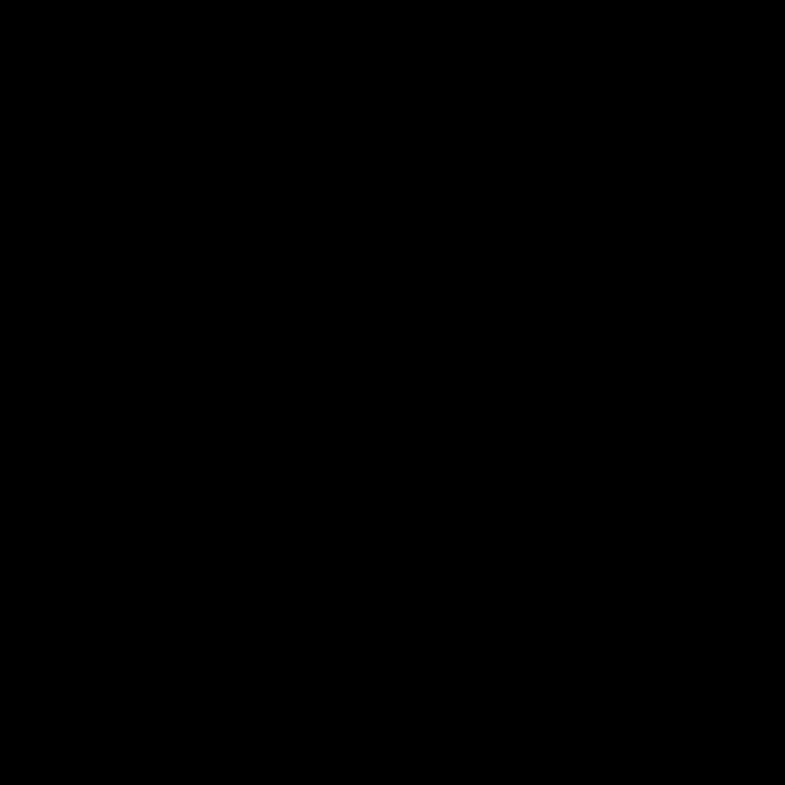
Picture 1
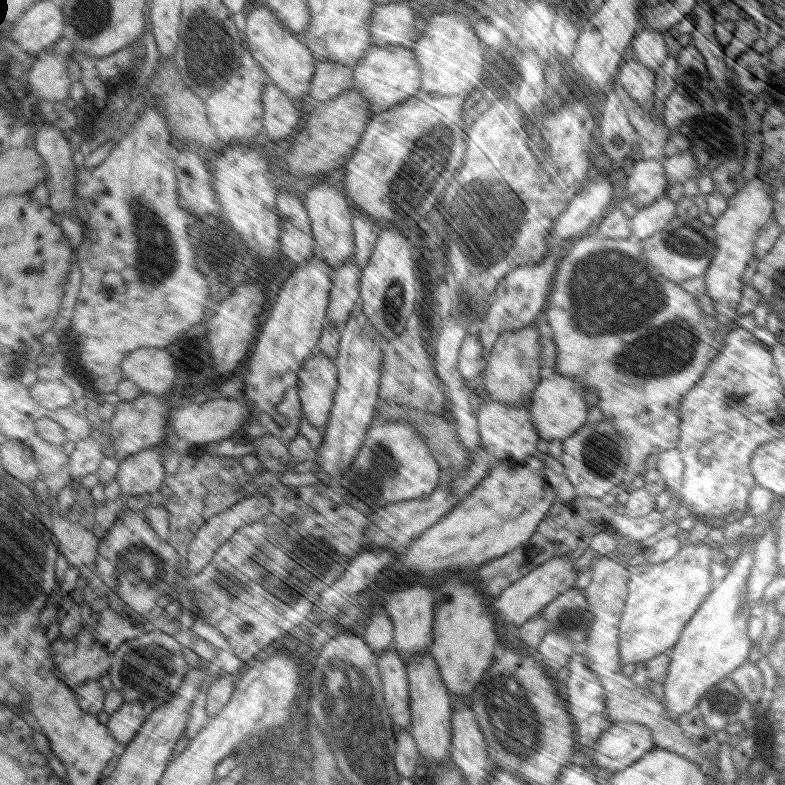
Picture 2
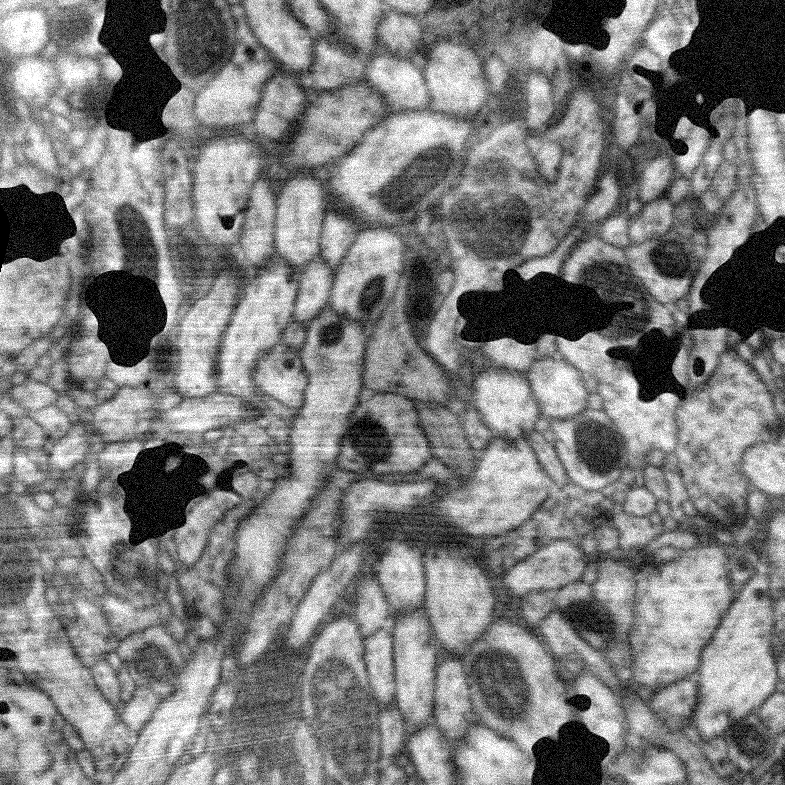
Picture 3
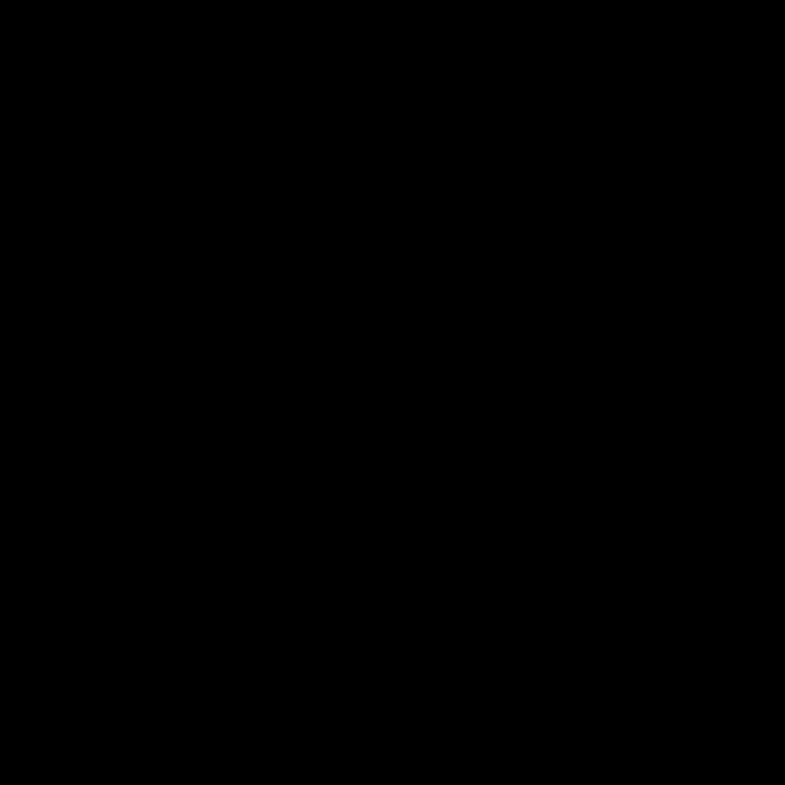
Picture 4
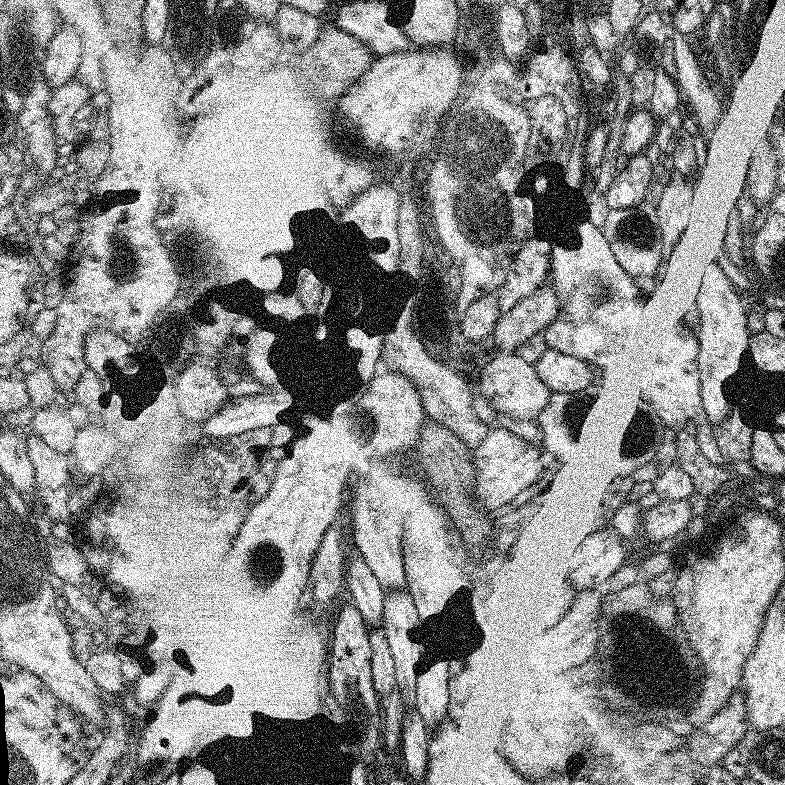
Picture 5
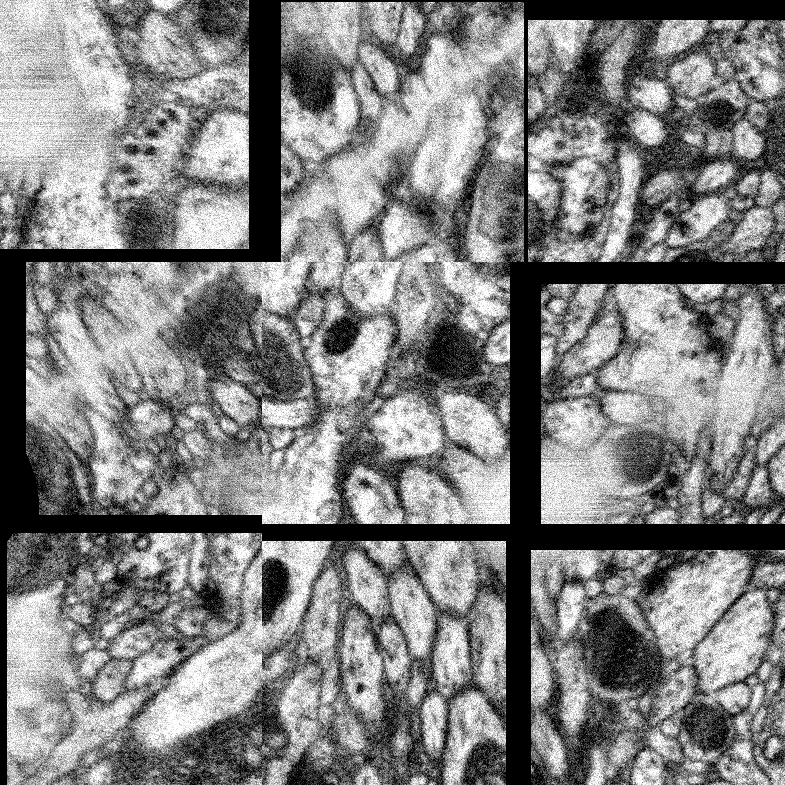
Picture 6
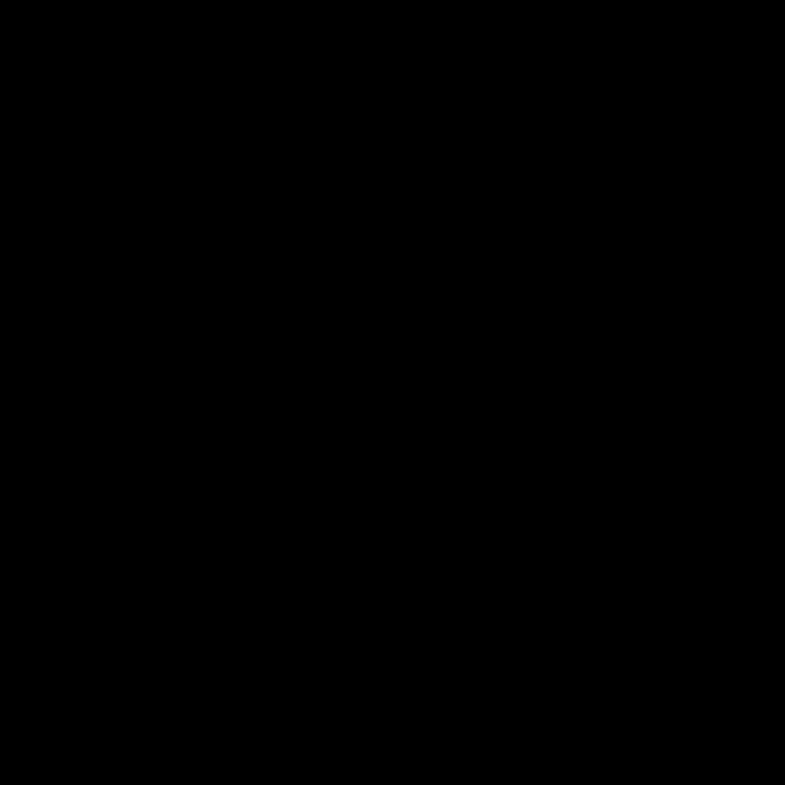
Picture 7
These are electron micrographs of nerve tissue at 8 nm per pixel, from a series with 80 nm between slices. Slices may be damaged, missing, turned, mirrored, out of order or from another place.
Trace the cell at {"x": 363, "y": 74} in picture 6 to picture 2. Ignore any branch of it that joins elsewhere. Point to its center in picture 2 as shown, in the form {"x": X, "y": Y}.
{"x": 334, "y": 77}

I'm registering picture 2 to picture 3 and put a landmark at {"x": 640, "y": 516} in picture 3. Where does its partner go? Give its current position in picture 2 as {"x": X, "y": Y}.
{"x": 641, "y": 517}

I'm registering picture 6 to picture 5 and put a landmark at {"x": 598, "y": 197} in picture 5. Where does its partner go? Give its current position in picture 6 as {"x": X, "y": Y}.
{"x": 651, "y": 238}

